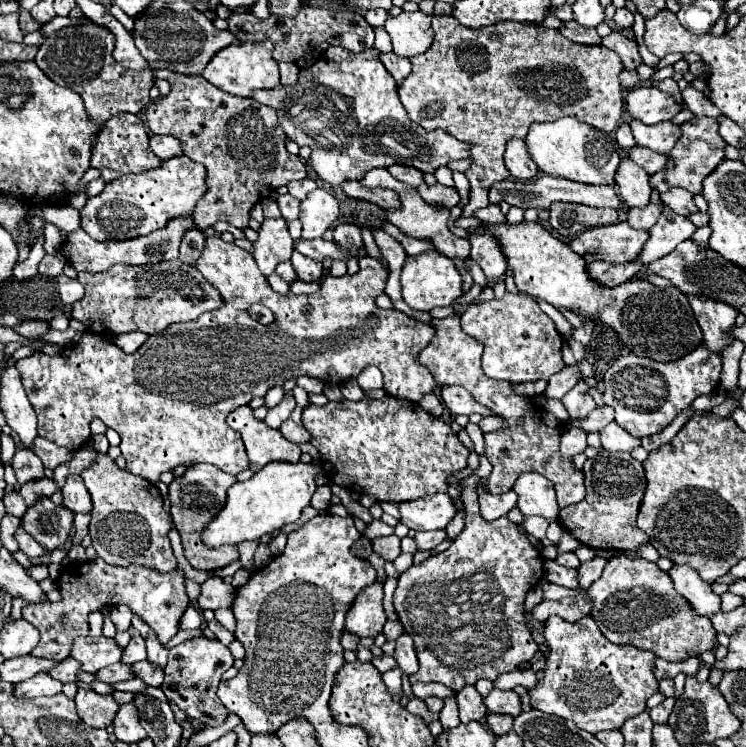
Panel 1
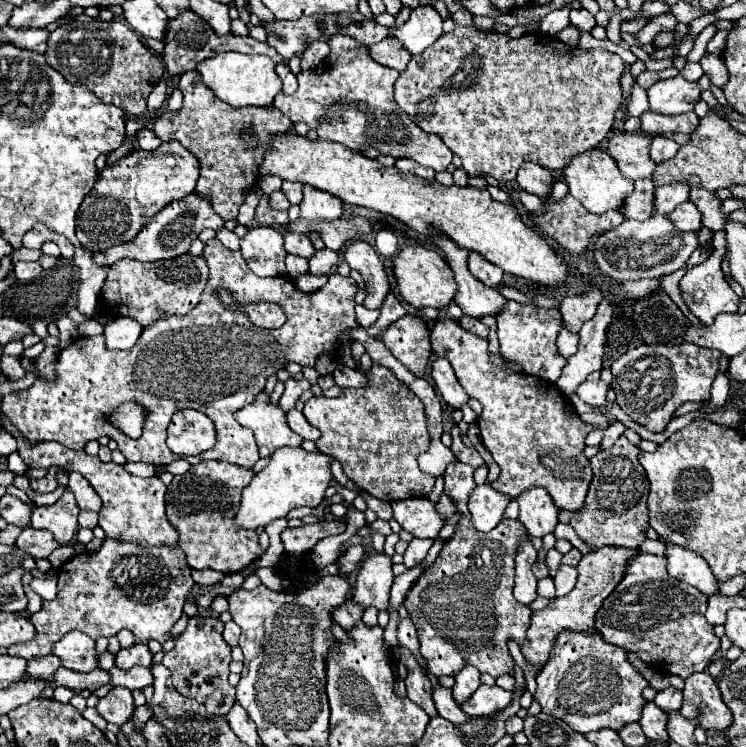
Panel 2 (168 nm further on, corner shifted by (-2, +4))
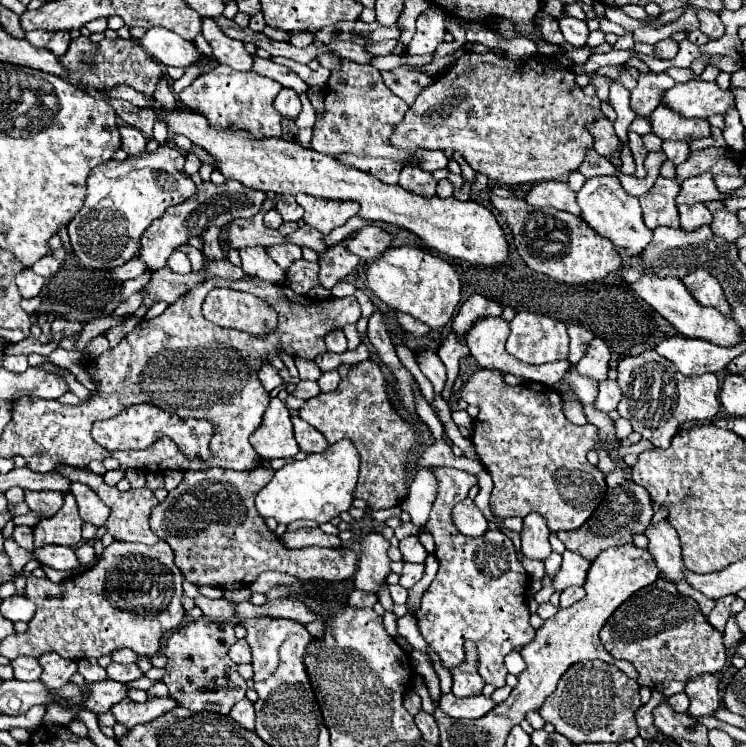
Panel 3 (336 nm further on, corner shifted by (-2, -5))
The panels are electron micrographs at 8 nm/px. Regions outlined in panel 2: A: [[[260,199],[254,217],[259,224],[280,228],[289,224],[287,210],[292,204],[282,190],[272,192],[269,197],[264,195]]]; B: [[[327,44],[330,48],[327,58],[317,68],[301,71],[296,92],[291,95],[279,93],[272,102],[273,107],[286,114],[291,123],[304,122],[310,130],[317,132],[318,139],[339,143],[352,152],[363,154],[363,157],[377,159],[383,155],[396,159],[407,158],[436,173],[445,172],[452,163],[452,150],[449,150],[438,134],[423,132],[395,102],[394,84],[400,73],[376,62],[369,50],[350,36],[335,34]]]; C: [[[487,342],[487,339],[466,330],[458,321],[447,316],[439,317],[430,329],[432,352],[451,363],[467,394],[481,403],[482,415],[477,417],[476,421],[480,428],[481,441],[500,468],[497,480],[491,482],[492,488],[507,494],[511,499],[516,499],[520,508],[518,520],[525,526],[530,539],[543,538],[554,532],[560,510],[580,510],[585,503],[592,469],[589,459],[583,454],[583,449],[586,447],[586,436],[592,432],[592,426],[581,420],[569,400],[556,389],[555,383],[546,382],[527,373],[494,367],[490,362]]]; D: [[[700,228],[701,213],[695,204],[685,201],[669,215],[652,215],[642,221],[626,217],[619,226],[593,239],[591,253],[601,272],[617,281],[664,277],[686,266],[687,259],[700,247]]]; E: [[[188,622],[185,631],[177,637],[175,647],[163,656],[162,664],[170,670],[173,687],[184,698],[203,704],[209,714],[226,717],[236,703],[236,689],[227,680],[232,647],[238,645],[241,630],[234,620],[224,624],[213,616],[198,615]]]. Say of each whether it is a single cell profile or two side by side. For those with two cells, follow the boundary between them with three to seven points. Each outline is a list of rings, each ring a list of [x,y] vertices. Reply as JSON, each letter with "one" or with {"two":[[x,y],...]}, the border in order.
{"A":{"two":[[269,196],[269,204],[272,207],[286,211]]},"B":"one","C":{"two":[[516,499],[527,487],[540,485],[547,490],[554,503],[560,509]]},"D":{"two":[[668,215],[667,219],[681,232],[697,232]]},"E":{"two":[[224,624],[221,635],[232,646]]}}

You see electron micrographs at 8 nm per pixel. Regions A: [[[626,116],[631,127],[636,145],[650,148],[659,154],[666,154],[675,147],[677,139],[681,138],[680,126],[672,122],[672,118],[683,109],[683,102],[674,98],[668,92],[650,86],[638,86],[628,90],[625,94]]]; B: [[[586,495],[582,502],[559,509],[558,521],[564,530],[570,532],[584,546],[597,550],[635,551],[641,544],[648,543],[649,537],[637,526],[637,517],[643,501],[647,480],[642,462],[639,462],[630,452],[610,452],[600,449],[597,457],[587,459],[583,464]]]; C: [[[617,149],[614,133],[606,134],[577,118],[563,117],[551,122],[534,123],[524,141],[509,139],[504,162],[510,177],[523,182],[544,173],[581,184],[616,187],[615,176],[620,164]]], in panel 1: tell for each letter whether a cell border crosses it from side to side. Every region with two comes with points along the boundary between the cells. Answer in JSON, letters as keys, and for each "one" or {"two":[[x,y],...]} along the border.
{"A":{"two":[[629,119],[635,118],[647,124],[664,120],[671,121]]},"B":"one","C":{"two":[[524,140],[526,150],[541,173]]}}

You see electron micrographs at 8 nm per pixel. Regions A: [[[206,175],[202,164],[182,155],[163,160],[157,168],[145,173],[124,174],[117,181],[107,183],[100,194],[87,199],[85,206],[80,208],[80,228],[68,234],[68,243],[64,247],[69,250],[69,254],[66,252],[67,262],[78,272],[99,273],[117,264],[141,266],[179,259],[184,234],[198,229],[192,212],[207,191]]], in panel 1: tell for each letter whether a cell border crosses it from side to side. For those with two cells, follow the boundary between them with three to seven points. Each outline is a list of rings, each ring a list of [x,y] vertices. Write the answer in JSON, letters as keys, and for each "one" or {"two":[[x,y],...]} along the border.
{"A":{"two":[[191,214],[175,216],[160,228],[144,235],[119,240],[97,240],[80,226]]}}

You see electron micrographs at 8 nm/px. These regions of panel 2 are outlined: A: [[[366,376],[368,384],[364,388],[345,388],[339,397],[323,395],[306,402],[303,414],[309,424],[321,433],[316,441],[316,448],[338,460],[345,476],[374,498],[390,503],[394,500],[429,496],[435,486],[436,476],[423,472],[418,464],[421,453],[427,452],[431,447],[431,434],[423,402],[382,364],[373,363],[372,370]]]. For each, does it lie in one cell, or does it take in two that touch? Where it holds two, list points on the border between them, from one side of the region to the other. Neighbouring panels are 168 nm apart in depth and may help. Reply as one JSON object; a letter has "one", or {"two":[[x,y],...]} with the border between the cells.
{"A":"one"}

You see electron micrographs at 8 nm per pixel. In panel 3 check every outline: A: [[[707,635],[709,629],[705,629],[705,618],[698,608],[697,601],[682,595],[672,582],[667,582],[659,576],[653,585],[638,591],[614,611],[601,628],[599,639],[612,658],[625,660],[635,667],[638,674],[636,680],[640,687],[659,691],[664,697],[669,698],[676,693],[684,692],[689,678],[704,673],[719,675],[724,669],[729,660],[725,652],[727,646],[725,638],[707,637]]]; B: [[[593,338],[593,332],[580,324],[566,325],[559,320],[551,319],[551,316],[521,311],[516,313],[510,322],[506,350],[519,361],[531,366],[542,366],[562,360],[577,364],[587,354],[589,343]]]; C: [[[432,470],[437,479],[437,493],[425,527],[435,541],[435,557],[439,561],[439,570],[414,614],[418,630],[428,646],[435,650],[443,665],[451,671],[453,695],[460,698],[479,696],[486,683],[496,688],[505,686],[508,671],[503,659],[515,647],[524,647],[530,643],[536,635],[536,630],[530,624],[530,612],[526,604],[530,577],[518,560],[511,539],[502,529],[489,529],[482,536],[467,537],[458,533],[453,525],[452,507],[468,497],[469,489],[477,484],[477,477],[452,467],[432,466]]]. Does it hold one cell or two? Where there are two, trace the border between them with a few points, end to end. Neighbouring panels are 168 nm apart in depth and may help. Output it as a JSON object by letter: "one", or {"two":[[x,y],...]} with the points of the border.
{"A":"one","B":{"two":[[566,325],[569,337],[568,359]]},"C":{"two":[[450,669],[463,659],[463,644],[470,639],[476,645],[477,671],[485,683]]}}

